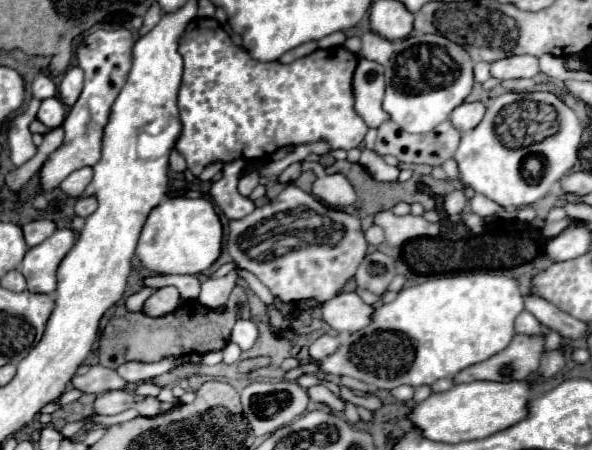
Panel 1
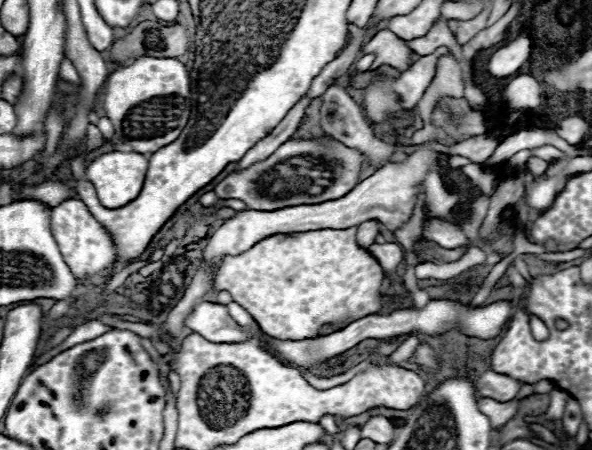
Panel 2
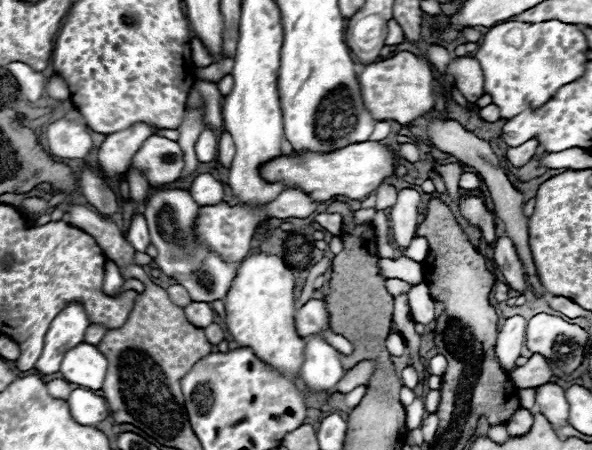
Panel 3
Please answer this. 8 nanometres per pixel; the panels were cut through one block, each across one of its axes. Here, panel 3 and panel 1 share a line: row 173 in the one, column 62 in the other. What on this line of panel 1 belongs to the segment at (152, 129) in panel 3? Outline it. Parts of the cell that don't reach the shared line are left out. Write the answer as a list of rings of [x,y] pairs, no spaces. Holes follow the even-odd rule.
[[[56,96],[42,100],[42,106],[40,106],[40,110],[38,110],[38,120],[40,120],[46,128],[58,128],[58,126],[62,126],[64,118],[66,118],[64,104],[62,104]]]

